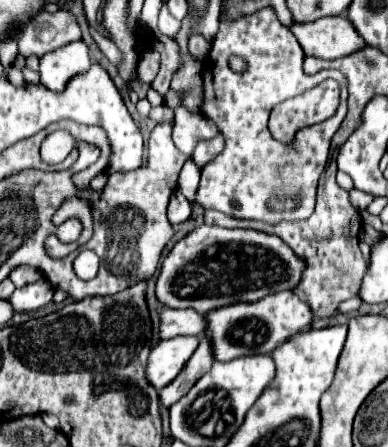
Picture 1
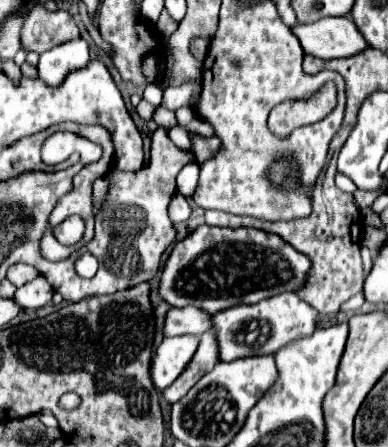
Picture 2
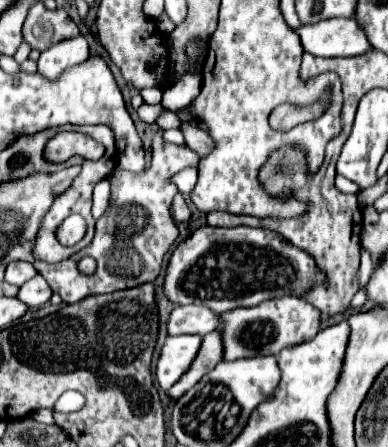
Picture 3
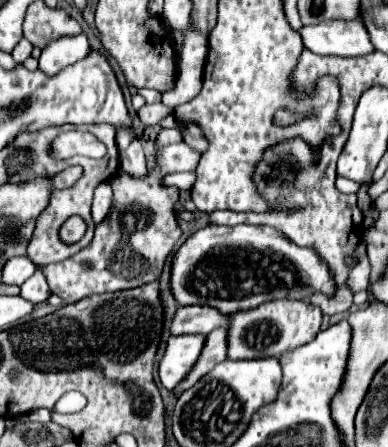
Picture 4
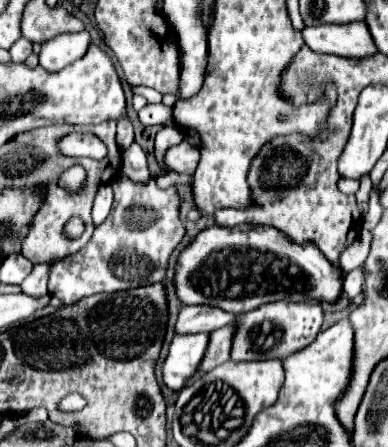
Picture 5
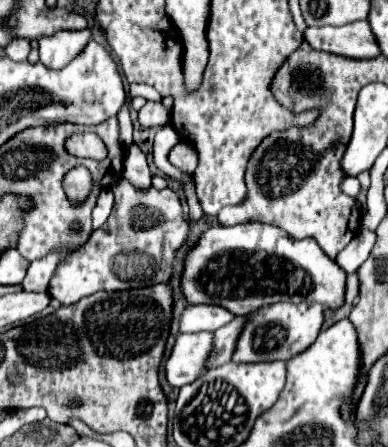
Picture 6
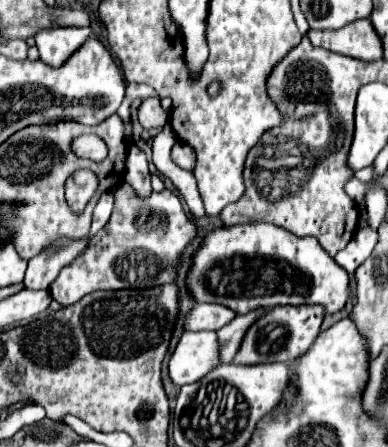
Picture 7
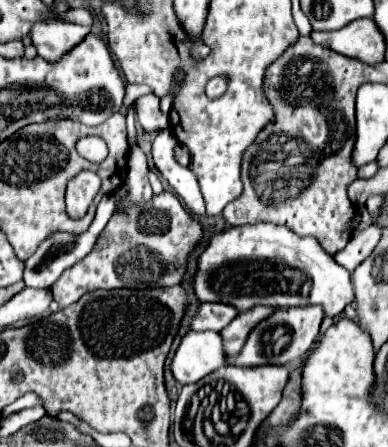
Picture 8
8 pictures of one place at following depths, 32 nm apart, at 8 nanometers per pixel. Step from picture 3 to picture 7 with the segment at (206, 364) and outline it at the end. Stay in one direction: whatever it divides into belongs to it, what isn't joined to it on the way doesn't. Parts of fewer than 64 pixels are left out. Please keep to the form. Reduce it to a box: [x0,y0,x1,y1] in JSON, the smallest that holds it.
[216,310,262,364]

